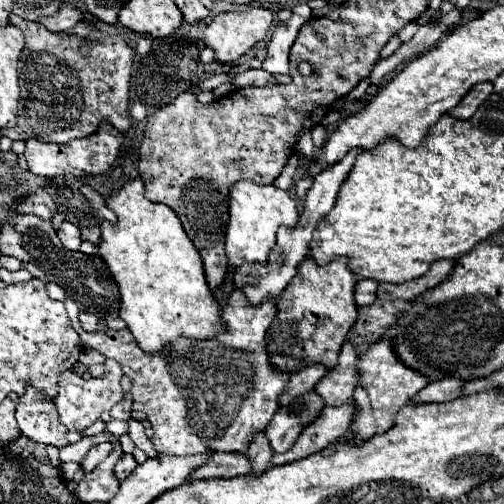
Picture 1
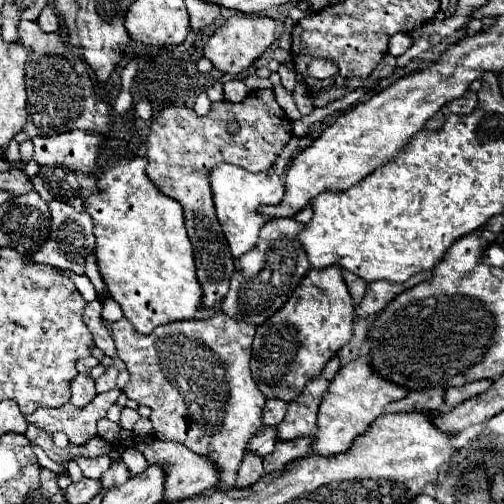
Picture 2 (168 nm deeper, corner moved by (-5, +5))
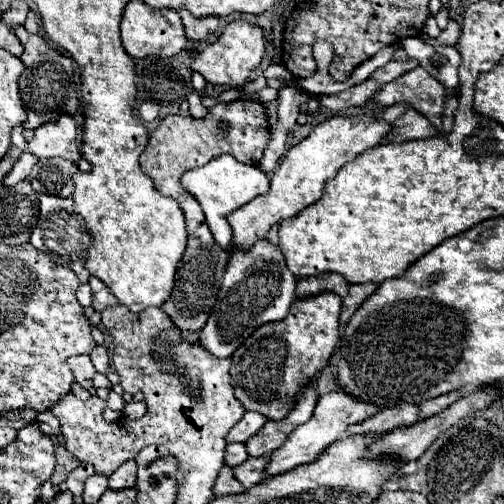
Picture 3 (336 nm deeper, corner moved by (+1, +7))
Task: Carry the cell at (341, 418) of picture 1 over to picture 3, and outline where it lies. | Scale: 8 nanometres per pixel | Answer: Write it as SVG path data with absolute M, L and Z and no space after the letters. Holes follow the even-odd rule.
M261 456L261 458L247 458L245 464L233 468L233 476L243 484L243 488L251 488L257 482L263 480L263 468L267 466L269 456Z

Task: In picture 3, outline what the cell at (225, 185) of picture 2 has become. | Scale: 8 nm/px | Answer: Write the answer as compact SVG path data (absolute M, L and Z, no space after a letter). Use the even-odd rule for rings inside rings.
M223 154L223 156L213 158L211 162L207 162L201 168L185 172L181 176L181 186L201 204L201 208L205 212L207 226L211 228L211 234L213 234L215 242L223 250L227 250L231 246L233 232L231 232L231 226L229 226L225 216L229 212L237 210L239 206L251 202L255 196L267 194L269 192L269 178L267 178L265 172L259 170L259 166L255 166L255 164L241 164L231 154Z

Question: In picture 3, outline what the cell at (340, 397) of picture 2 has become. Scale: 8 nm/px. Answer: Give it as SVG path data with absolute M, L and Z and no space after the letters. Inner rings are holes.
M337 390L337 392L329 392L325 396L321 396L317 400L317 406L315 406L315 412L311 416L309 422L297 426L289 438L283 442L281 448L277 448L273 454L271 454L271 460L269 460L269 468L265 468L265 476L275 476L275 474L283 474L299 464L307 464L307 462L313 462L317 460L317 456L335 440L341 440L345 438L345 432L351 424L359 424L363 420L367 420L369 416L377 414L379 408L377 406L371 406L367 402L361 402L361 400L355 400L351 398L349 394L345 394L343 390Z

